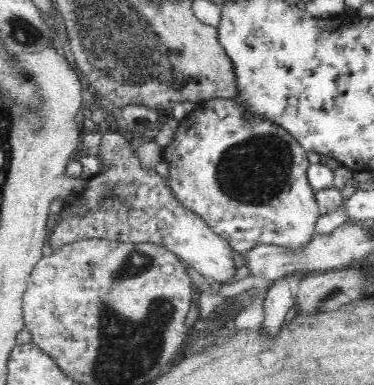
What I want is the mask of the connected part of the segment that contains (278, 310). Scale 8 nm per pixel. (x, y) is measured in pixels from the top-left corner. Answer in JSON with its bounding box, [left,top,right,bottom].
[261,277,295,336]

